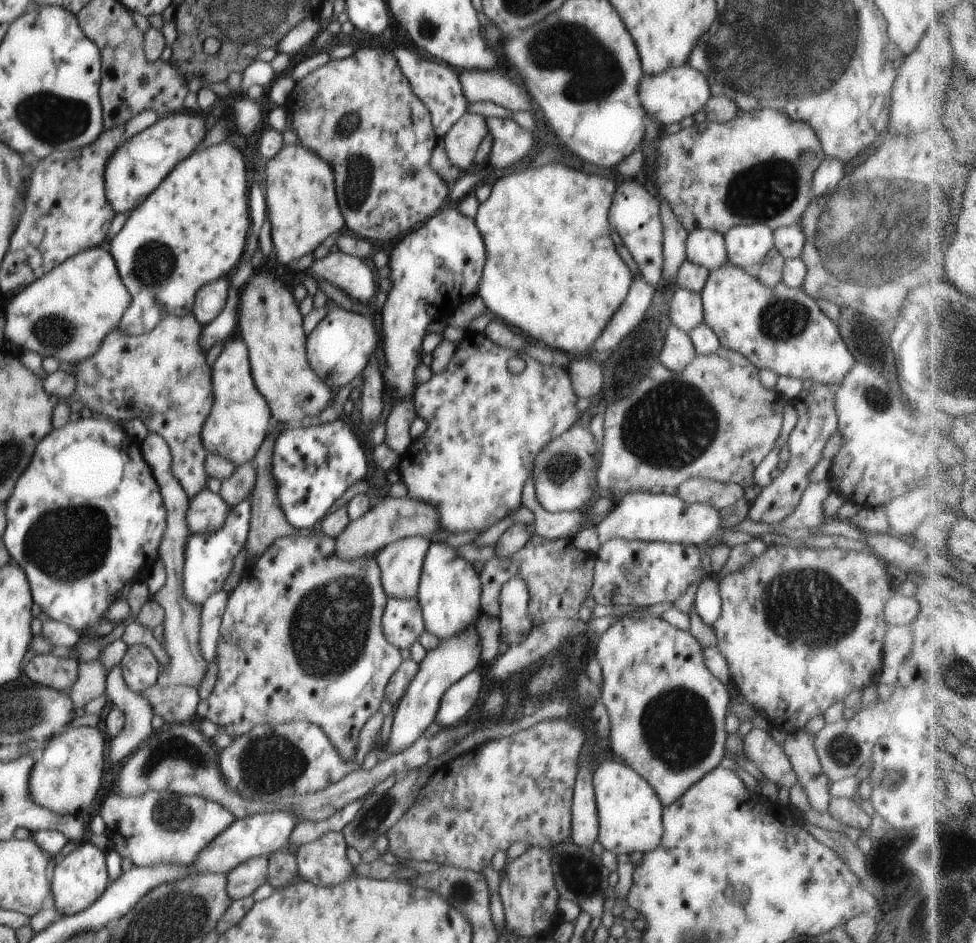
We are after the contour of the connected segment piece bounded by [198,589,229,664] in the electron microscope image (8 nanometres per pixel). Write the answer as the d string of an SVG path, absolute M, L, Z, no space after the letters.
M222 589L218 594L210 596L201 609L201 624L198 644L200 644L200 654L210 664L217 654L220 628L223 612L226 609L229 593Z

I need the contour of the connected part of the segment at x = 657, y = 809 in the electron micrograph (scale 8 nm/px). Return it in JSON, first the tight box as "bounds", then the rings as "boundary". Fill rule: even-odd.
{"bounds":[593,760,663,856],"boundary":[[[618,760],[599,762],[593,776],[599,820],[598,842],[604,850],[620,856],[633,852],[648,854],[660,846],[663,836],[663,806],[654,788],[630,766]]]}

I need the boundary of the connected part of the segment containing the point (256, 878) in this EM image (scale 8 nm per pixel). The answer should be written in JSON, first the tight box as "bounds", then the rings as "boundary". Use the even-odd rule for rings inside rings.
{"bounds":[227,856,269,900],"boundary":[[[262,856],[252,858],[227,875],[227,894],[234,900],[252,897],[258,887],[264,885],[268,878],[269,858]]]}

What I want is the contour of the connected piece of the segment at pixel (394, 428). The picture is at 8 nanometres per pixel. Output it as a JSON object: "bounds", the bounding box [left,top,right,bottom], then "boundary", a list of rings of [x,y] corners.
{"bounds":[386,396,417,455],"boundary":[[[406,396],[396,402],[386,420],[386,446],[390,446],[394,452],[402,455],[413,439],[410,436],[410,427],[417,418],[414,408],[414,396]]]}

